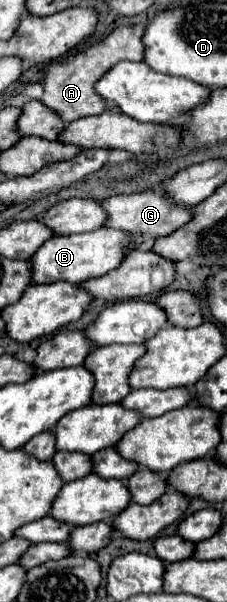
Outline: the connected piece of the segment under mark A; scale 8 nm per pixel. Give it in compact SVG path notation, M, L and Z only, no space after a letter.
M117 27L105 41L87 47L85 51L77 53L71 63L53 61L43 69L43 97L41 103L55 111L61 121L71 123L79 117L87 115L99 115L105 109L105 101L95 97L93 85L97 83L97 77L105 73L105 69L111 69L117 61L141 61L143 45L141 45L141 33L143 27Z

